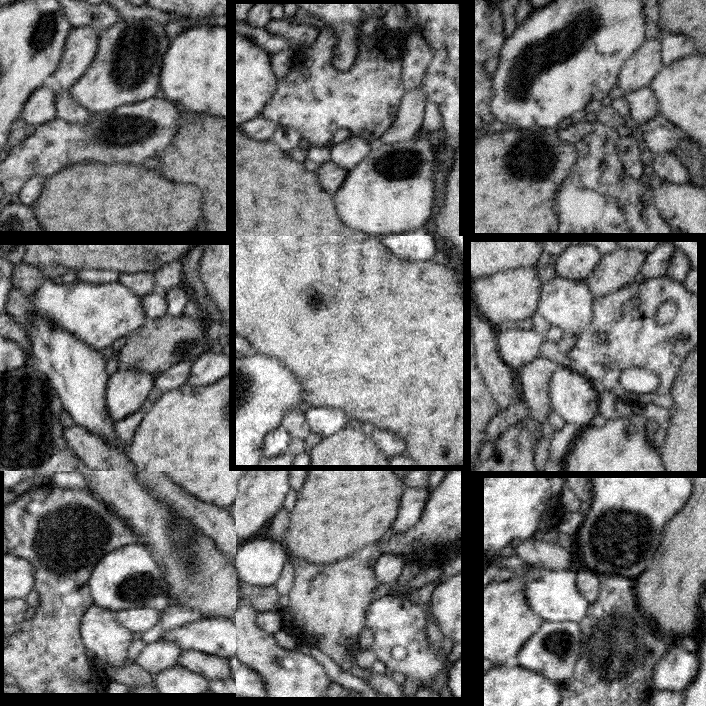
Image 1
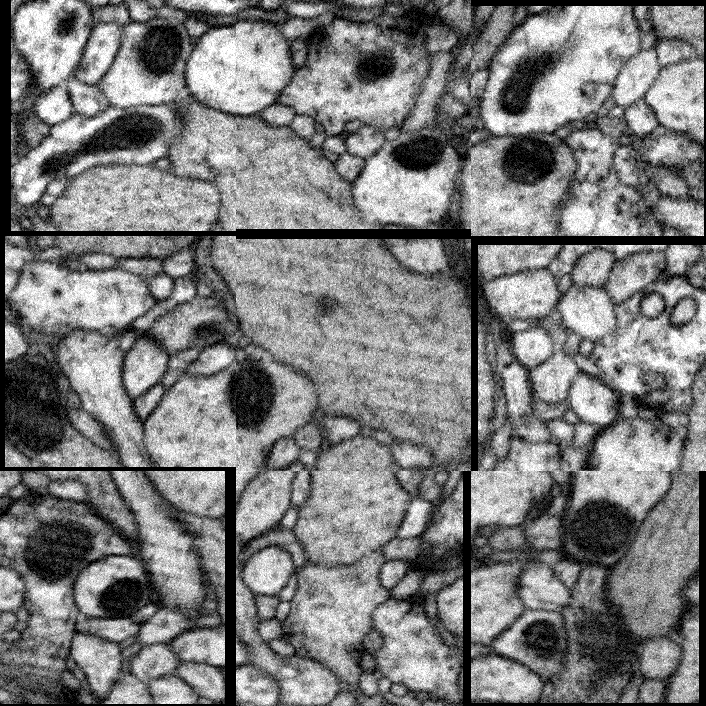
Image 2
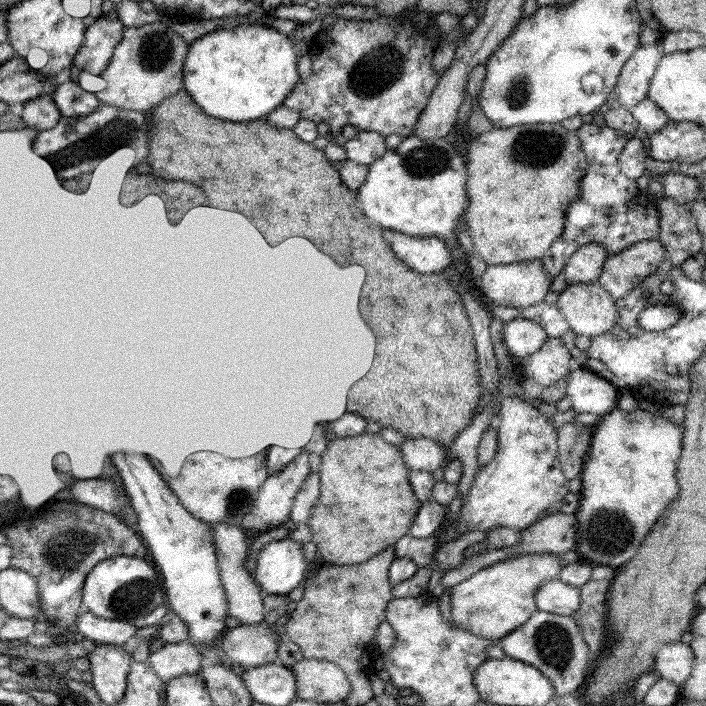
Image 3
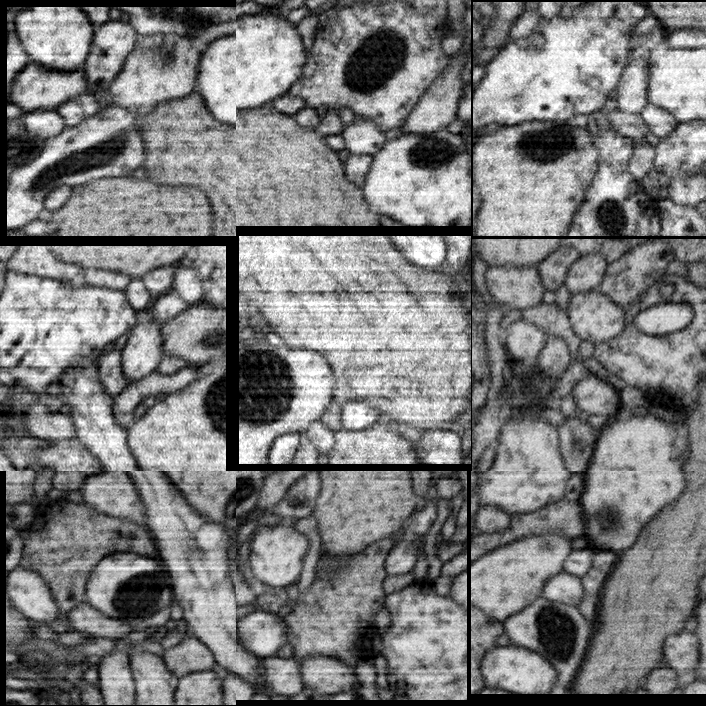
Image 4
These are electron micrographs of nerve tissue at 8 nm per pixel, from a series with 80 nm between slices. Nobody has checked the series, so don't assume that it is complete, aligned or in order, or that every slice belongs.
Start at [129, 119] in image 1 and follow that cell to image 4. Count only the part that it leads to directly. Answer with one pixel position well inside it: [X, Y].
[109, 146]

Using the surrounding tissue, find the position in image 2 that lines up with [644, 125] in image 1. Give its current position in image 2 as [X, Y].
[638, 134]

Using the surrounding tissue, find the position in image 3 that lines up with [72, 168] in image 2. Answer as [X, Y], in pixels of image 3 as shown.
[62, 173]

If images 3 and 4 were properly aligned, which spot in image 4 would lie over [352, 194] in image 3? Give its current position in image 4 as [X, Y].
[352, 185]

